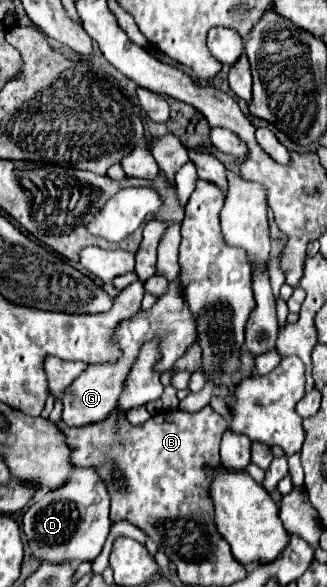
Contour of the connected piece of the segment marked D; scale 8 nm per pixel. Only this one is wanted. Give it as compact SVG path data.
M77 468L71 472L65 486L47 492L23 514L23 532L33 556L53 564L71 562L77 566L81 562L93 562L107 540L109 528L111 520L107 484L103 484L99 474L91 468Z

